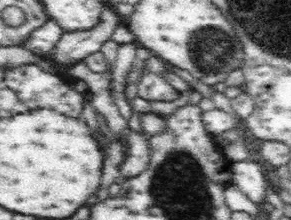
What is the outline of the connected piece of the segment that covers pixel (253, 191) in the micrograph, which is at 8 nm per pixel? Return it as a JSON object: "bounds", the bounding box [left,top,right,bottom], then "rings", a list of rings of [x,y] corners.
{"bounds":[231,159,266,204],"rings":[[[245,159],[238,162],[233,162],[231,165],[233,172],[234,184],[249,196],[254,202],[260,204],[266,194],[266,176],[262,165],[251,159]]]}

